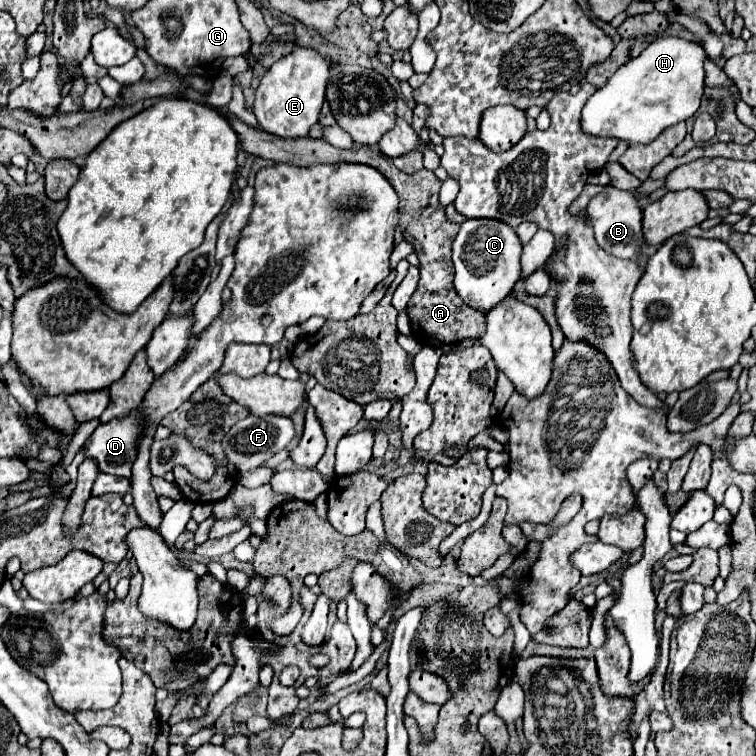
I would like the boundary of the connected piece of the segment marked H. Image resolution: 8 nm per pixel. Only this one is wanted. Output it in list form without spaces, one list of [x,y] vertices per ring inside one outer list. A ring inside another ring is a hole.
[[[660,36],[654,40],[638,58],[628,60],[616,74],[606,82],[604,88],[598,88],[582,108],[582,132],[590,136],[606,136],[624,140],[628,146],[632,144],[650,144],[656,140],[666,128],[686,122],[700,108],[702,92],[704,92],[704,64],[706,52],[700,44],[686,42],[676,36]]]

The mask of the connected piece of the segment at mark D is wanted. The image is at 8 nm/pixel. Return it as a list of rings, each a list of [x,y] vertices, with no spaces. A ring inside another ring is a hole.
[[[130,412],[128,416],[124,416],[122,420],[112,420],[108,424],[98,426],[92,436],[86,440],[84,444],[84,456],[94,460],[98,464],[98,470],[104,474],[114,474],[114,476],[122,476],[122,478],[130,478],[130,470],[132,470],[132,462],[136,458],[136,440],[140,438],[140,418]]]

